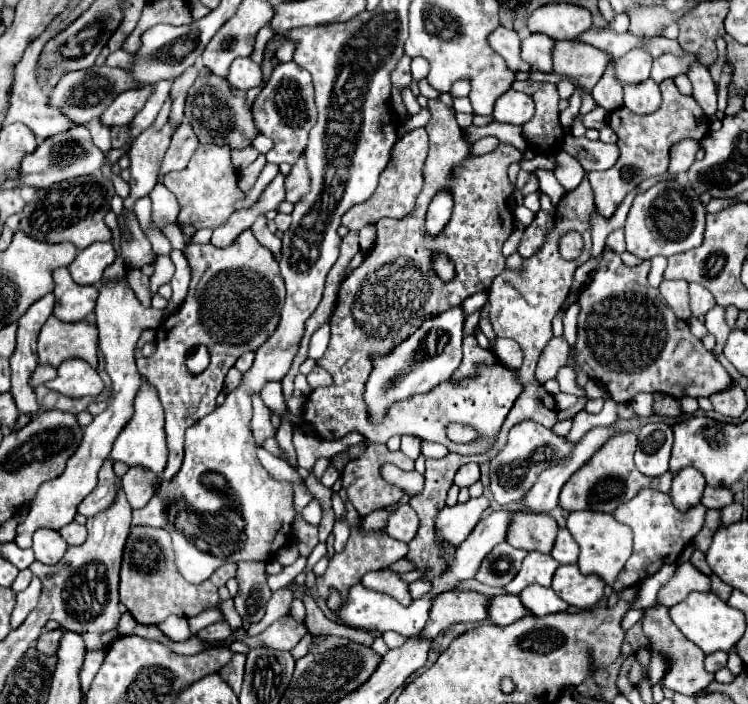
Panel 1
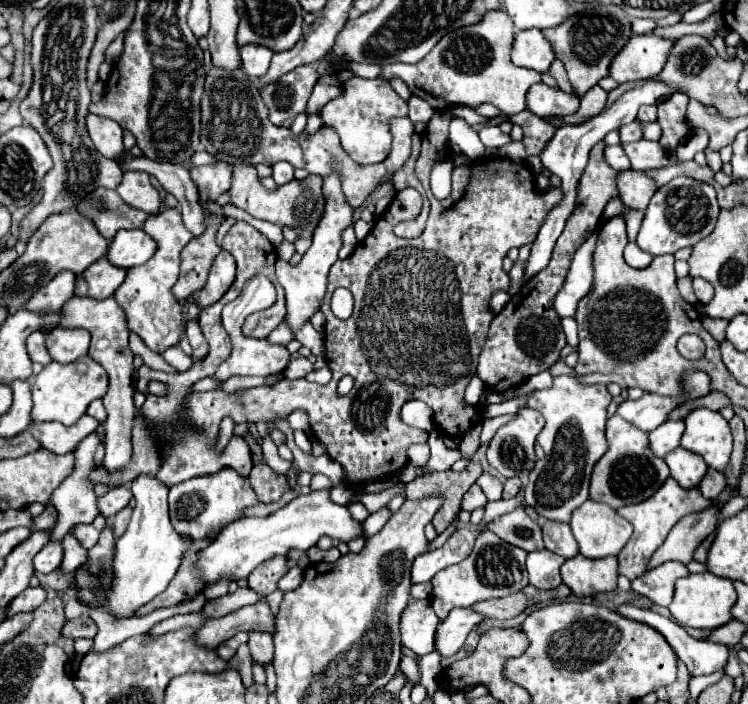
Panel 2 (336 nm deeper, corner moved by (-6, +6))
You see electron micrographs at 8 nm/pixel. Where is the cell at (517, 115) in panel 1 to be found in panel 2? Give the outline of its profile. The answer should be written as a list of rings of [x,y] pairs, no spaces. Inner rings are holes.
[[[545,83],[533,85],[527,95],[527,109],[543,119],[553,115],[571,115],[577,107],[577,95],[567,95],[557,87],[547,87]]]

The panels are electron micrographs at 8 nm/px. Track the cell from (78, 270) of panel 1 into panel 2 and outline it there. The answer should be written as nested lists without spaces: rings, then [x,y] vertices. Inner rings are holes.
[[[143,229],[119,231],[109,245],[107,259],[117,267],[137,267],[157,251],[157,241]]]

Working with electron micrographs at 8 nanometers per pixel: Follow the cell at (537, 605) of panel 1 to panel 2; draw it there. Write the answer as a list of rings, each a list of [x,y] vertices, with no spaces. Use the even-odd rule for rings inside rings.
[[[623,605],[617,609],[623,617],[629,617],[633,621],[647,623],[649,627],[661,631],[661,635],[667,639],[667,643],[673,647],[677,657],[687,665],[691,675],[709,675],[715,673],[717,669],[723,669],[727,663],[727,647],[721,643],[711,643],[711,641],[697,641],[687,635],[687,631],[675,623],[673,619],[667,619],[655,611],[633,607],[633,605]]]

